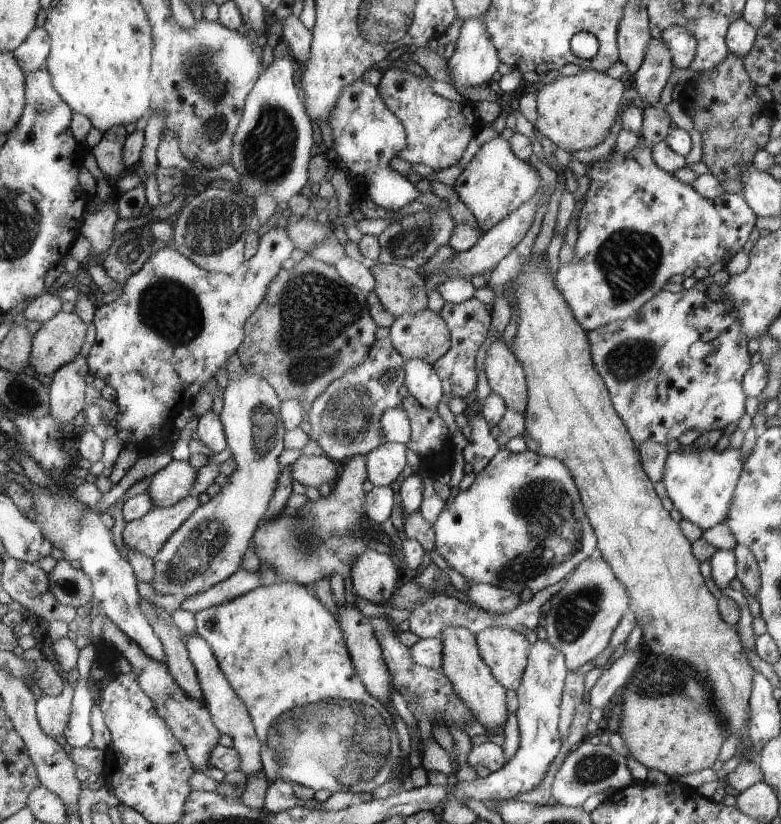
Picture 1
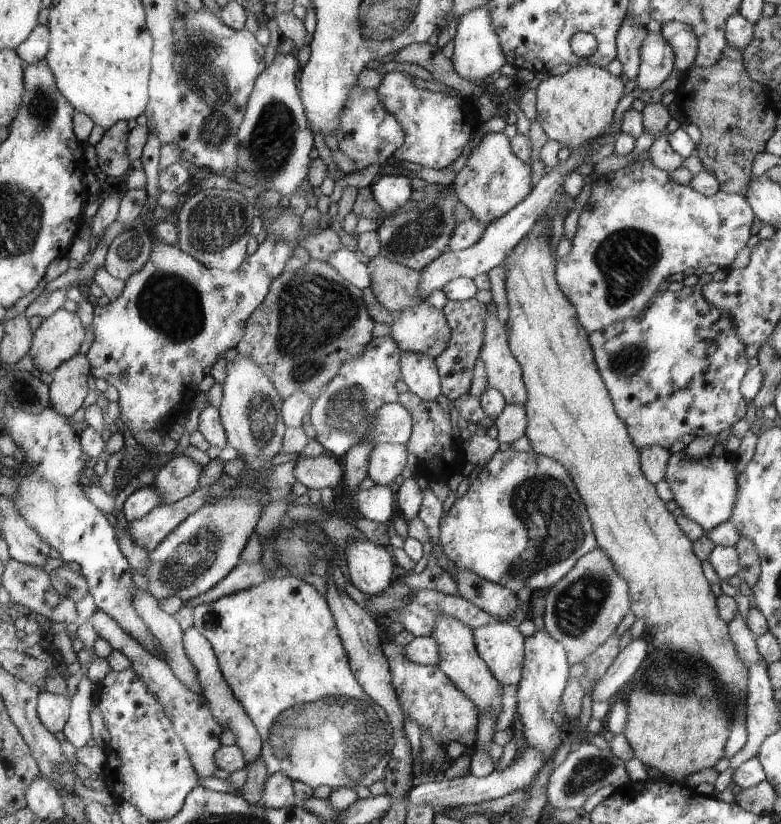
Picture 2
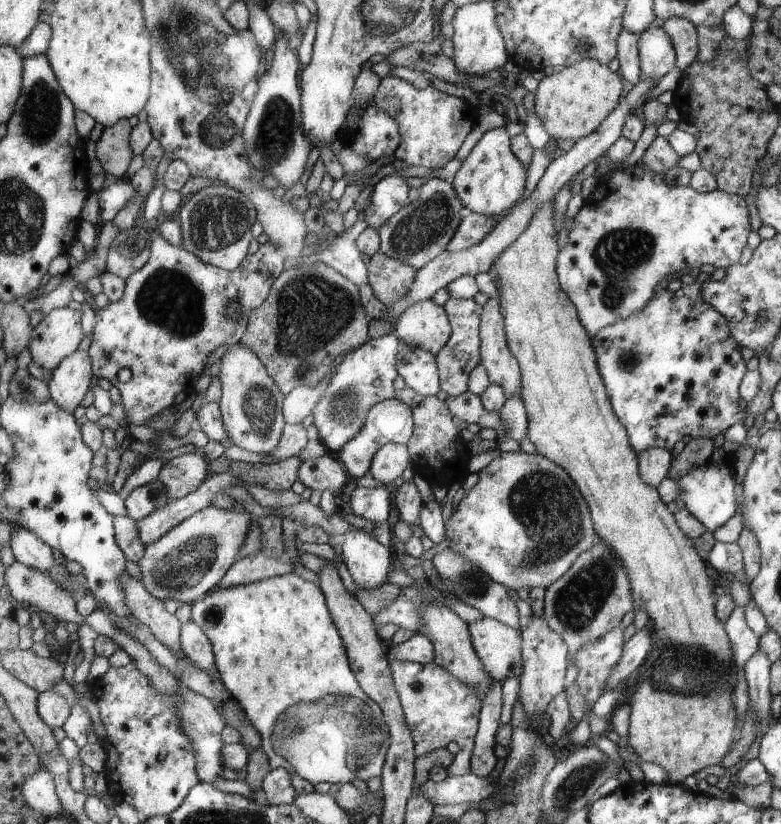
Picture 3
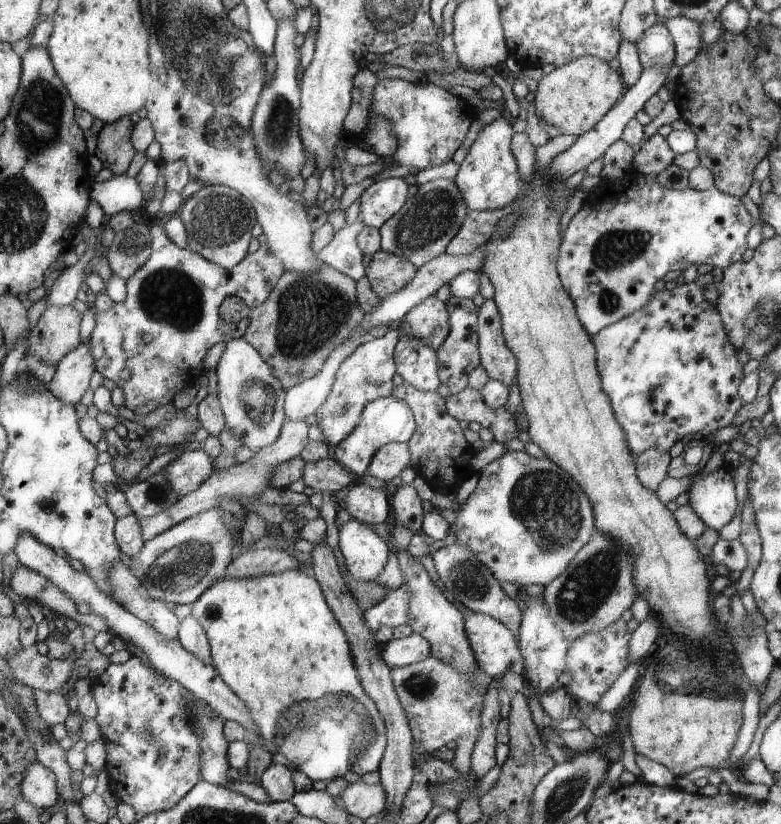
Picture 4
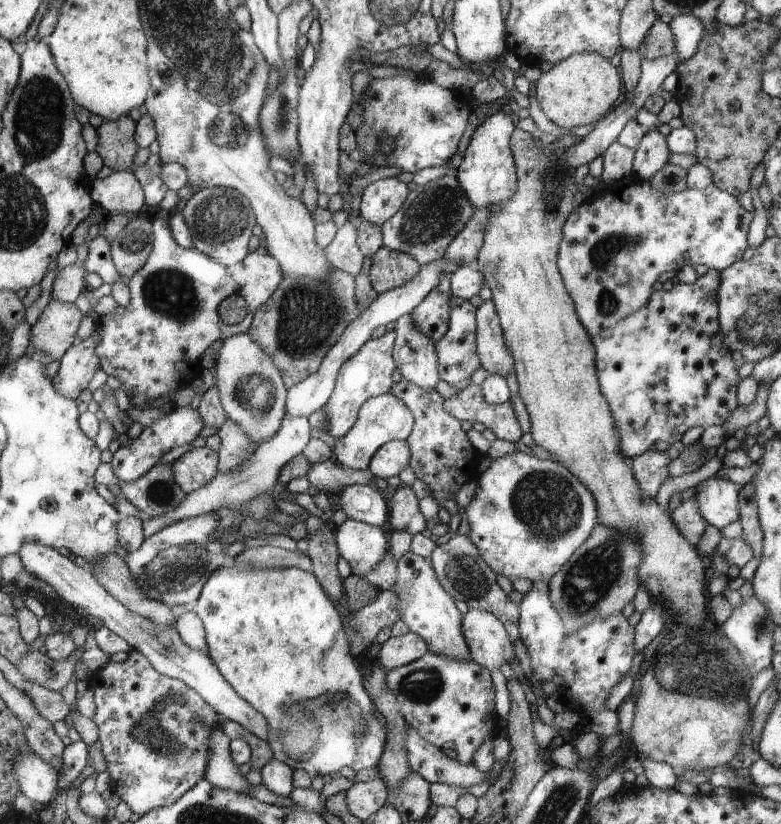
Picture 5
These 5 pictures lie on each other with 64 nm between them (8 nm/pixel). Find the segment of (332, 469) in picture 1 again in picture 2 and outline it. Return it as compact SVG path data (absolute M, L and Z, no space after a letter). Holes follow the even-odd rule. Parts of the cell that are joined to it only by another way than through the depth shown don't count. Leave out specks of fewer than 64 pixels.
M329 453L318 457L298 457L296 462L294 470L296 481L301 482L308 489L333 490L343 484L345 475L341 461Z

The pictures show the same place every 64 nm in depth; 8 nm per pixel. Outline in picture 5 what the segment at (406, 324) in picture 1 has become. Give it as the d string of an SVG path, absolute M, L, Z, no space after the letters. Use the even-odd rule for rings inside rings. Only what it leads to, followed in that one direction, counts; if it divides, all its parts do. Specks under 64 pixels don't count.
M433 289L424 301L410 313L417 328L436 344L448 332L449 315L452 313L452 296Z

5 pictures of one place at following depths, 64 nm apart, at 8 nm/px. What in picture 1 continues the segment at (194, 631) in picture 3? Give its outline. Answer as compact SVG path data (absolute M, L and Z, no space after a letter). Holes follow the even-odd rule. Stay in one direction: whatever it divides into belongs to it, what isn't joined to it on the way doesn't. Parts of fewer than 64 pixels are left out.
M193 632L185 638L185 645L203 693L202 700L210 712L216 729L222 735L226 734L232 738L234 741L233 748L241 756L239 770L247 776L259 772L263 766L261 764L262 742L258 739L244 702L234 693L232 686L228 683L224 672L220 668L220 664L217 662L216 656L213 654L212 648L205 639Z

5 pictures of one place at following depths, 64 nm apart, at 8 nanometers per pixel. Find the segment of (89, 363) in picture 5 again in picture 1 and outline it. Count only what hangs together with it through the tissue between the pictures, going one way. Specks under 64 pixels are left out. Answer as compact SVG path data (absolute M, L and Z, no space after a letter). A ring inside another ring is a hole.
M76 358L54 373L49 386L49 414L67 424L84 410L86 374L88 365L84 358Z

